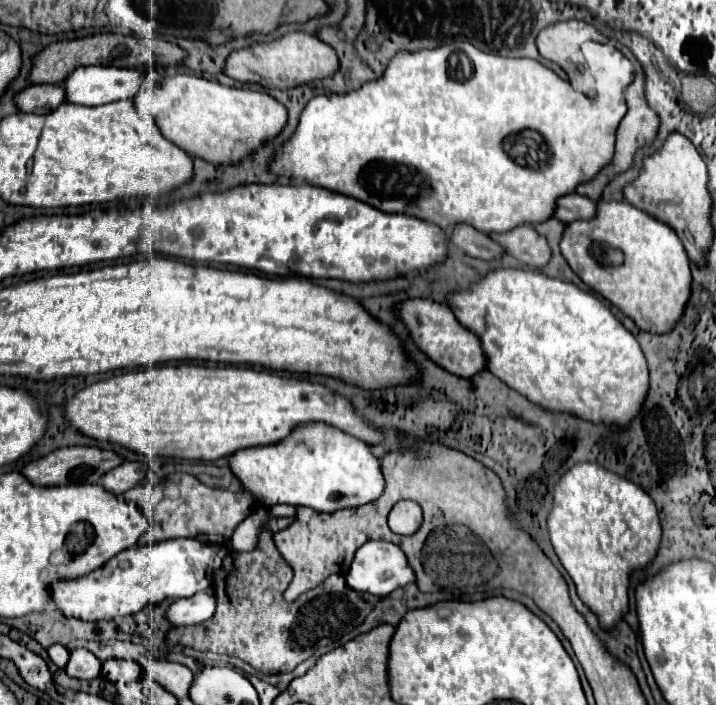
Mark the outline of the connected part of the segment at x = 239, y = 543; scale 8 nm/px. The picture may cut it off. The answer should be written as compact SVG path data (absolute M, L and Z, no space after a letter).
M264 508L256 510L252 516L248 516L248 520L244 520L232 534L230 544L234 550L242 550L242 552L250 552L256 546L256 536L260 534L260 530L264 528L264 522L268 518L268 512Z

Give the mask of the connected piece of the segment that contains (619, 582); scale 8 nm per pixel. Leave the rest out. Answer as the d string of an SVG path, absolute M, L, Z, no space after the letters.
M592 462L576 464L556 484L554 506L548 518L548 530L550 530L552 546L562 566L574 580L580 600L596 614L602 630L614 630L628 612L628 602L630 602L628 588L630 588L632 572L646 568L654 560L660 546L662 528L652 498L646 492L642 492L640 486L632 484L626 478L616 476L614 472L600 468L600 464L592 464Z

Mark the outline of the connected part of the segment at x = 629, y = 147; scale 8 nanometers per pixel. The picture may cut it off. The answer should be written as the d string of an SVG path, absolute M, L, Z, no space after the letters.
M636 76L636 80L628 86L626 90L626 104L628 104L628 114L624 116L624 120L620 122L620 128L618 128L618 136L616 136L616 154L614 154L614 162L610 166L606 166L594 180L578 186L576 192L580 192L582 196L588 196L592 200L600 200L602 196L602 190L606 188L606 184L610 184L618 174L626 172L632 168L634 164L634 154L638 148L644 148L648 144L652 144L656 140L656 134L658 134L658 128L660 128L660 118L658 114L648 106L646 102L646 96L644 96L644 76Z

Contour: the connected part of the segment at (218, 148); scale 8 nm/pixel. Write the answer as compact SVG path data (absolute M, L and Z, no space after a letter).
M176 74L164 78L160 88L144 88L140 98L152 98L150 108L156 118L158 128L176 146L184 148L190 156L202 158L212 164L238 164L254 150L264 146L264 142L276 138L286 122L286 106L276 102L272 96L256 90L228 88L206 78Z

